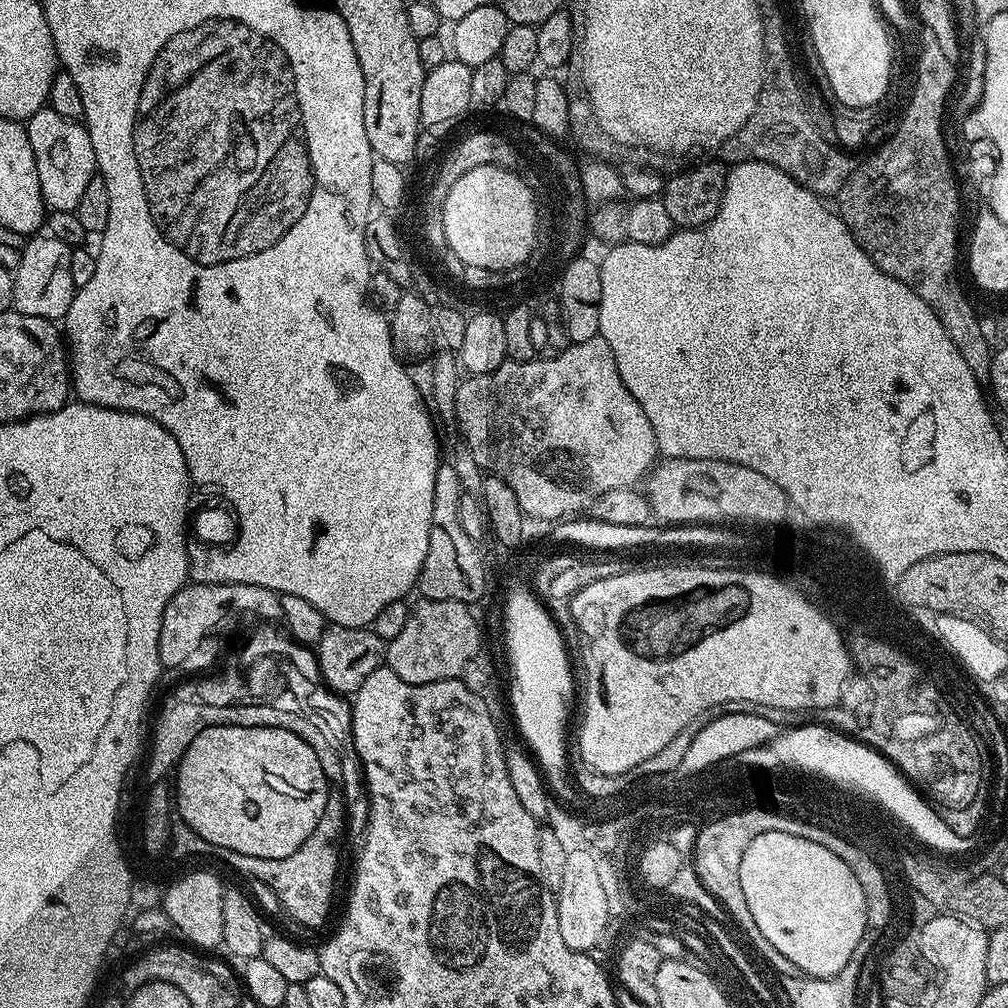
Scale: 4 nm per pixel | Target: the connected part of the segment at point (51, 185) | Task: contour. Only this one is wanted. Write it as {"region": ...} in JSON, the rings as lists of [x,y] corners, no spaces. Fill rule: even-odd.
{"region":[[[47,106],[39,108],[27,120],[26,127],[45,205],[53,212],[75,212],[90,178],[98,172],[87,127],[81,121],[62,118],[62,114]]]}

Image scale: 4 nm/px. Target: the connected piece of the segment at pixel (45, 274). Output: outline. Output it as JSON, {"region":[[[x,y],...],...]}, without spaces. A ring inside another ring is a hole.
{"region":[[[47,234],[33,235],[25,243],[22,262],[18,262],[12,277],[15,311],[53,322],[63,321],[74,295],[70,278],[71,257],[72,248],[66,242],[58,242],[58,238]]]}

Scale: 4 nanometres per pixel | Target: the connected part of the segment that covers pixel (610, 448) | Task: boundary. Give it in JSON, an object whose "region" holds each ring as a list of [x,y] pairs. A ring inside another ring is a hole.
{"region":[[[601,335],[590,338],[590,342],[569,343],[565,351],[558,354],[557,357],[527,360],[524,364],[507,359],[502,366],[498,366],[498,370],[494,370],[490,374],[468,376],[461,379],[456,400],[458,432],[464,442],[469,444],[475,462],[490,470],[491,475],[501,476],[507,482],[510,490],[514,490],[514,494],[518,497],[518,506],[524,512],[525,517],[531,519],[533,516],[536,520],[559,522],[573,514],[583,513],[592,501],[597,500],[602,494],[606,494],[606,490],[618,490],[618,486],[641,483],[658,460],[656,439],[654,430],[650,426],[650,418],[646,418],[646,414],[642,414],[642,406],[638,406],[634,394],[630,394],[630,390],[626,390],[626,386],[618,374],[618,366],[614,362],[614,354]]]}

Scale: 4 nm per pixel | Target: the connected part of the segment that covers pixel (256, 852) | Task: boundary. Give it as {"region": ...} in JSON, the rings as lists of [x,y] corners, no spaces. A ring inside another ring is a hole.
{"region":[[[220,725],[213,732],[204,732],[201,740],[196,740],[196,745],[188,751],[188,761],[182,766],[180,771],[181,798],[180,809],[184,811],[195,834],[201,835],[202,838],[210,841],[215,840],[215,847],[225,847],[226,850],[237,851],[238,854],[246,854],[254,858],[286,858],[294,854],[310,838],[314,826],[318,826],[318,818],[322,818],[326,810],[328,798],[330,795],[330,783],[328,776],[322,770],[322,762],[318,762],[318,754],[298,738],[298,734],[292,734],[289,730],[278,728],[264,729],[247,729],[243,726]]]}

